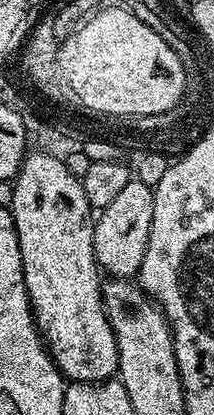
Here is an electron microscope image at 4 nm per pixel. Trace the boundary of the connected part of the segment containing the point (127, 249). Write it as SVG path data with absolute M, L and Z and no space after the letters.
M131 177L122 192L97 212L94 219L94 260L105 274L107 271L107 276L115 279L137 276L144 261L144 253L148 249L153 208L154 189L144 185L144 181Z

